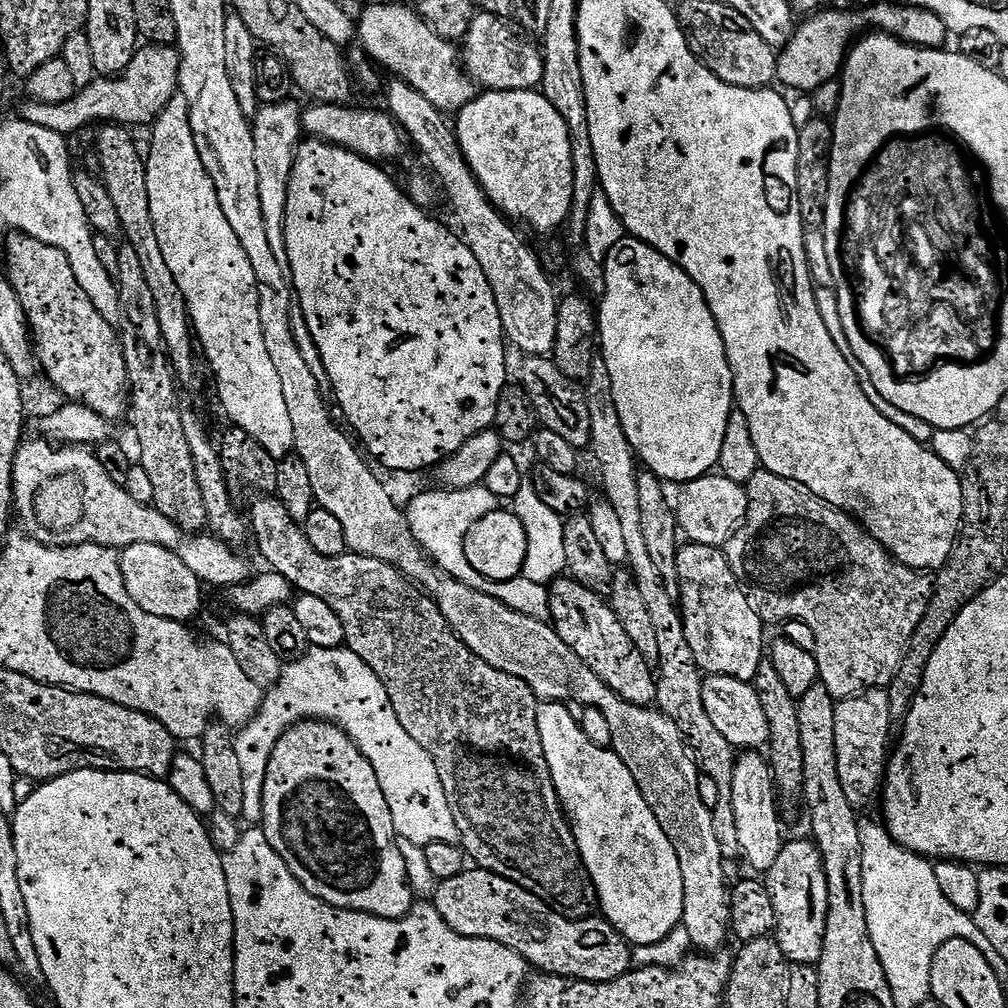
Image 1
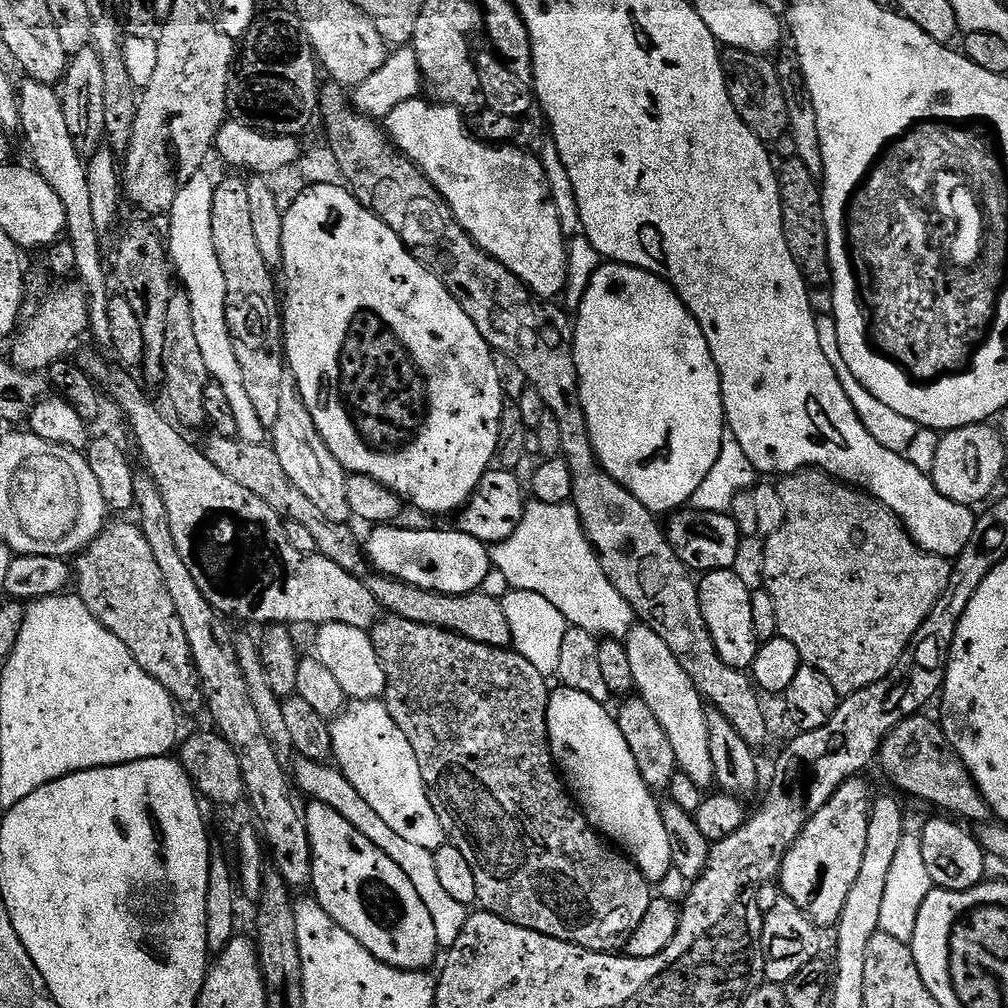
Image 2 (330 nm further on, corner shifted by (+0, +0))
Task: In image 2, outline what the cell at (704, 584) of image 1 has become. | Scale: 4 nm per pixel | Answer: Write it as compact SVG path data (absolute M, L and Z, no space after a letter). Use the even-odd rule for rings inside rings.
M728 568L703 573L698 580L700 605L702 618L706 618L706 626L710 630L710 638L714 638L718 658L722 658L726 666L748 670L758 654L761 641L754 634L754 617L750 610L753 589L748 588L747 582L737 572Z

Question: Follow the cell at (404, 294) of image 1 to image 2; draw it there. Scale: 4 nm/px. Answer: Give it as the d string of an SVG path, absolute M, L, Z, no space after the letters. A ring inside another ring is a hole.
M314 184L301 193L292 208L284 214L282 254L282 319L286 368L294 374L302 402L306 402L306 410L310 410L310 418L314 418L314 426L318 426L318 434L322 434L330 454L338 458L345 473L366 474L374 478L408 504L412 503L420 512L429 512L432 516L444 516L447 512L459 513L471 500L483 476L497 459L498 430L506 403L504 387L500 385L496 369L496 356L482 334L478 334L478 326L470 322L470 314L462 310L460 303L432 273L427 263L420 261L419 264L412 257L415 255L400 241L398 234L394 234L394 230L390 230L390 226L386 226L386 222L382 222L369 208L363 208L347 187Z

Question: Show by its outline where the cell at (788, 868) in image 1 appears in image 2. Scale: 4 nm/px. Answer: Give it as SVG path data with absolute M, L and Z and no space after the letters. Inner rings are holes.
M864 778L847 780L810 818L802 834L790 846L780 867L778 887L787 899L798 906L821 930L831 929L840 920L842 906L866 855L866 830L870 811L868 784Z

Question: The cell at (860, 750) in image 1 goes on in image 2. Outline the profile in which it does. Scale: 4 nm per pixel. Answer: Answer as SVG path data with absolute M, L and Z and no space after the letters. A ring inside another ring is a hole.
M917 714L906 718L895 730L884 739L884 745L878 753L878 764L884 767L884 772L905 792L908 796L914 796L918 800L925 800L928 804L934 804L938 808L945 808L945 813L951 817L961 818L963 821L974 820L975 825L989 823L993 819L990 806L986 798L982 798L980 787L974 782L970 770L962 762L962 758L954 750L952 743L946 738L943 727L928 714Z

